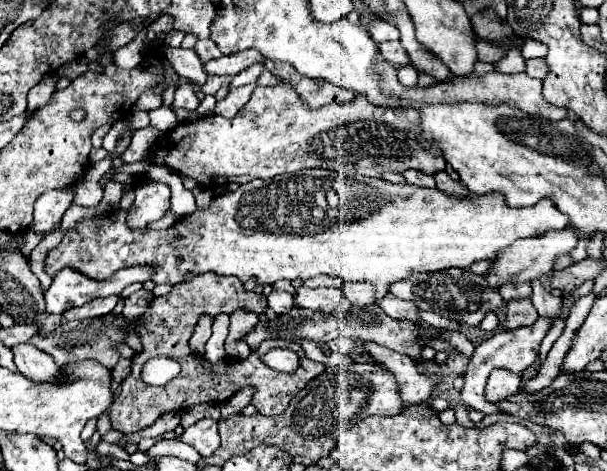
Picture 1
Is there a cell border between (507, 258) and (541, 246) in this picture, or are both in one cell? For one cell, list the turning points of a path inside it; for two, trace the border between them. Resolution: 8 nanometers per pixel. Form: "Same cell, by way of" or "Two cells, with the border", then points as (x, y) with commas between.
Same cell, by way of (524, 251)

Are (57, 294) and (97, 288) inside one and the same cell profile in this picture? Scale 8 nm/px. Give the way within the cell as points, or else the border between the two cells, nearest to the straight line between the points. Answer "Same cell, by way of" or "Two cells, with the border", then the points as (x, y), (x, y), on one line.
Same cell, by way of (76, 290)

